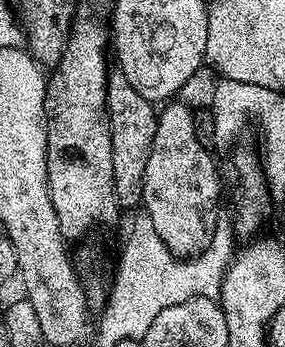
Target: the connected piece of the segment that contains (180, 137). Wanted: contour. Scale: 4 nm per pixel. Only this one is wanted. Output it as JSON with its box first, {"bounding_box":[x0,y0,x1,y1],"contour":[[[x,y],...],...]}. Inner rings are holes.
{"bounding_box":[141,103,221,259],"contour":[[[180,103],[166,104],[158,112],[141,196],[144,216],[153,224],[155,235],[163,239],[174,257],[182,259],[198,256],[207,248],[219,221],[217,196],[221,193],[221,181],[217,178],[214,154],[195,139],[193,115],[194,110]]]}

